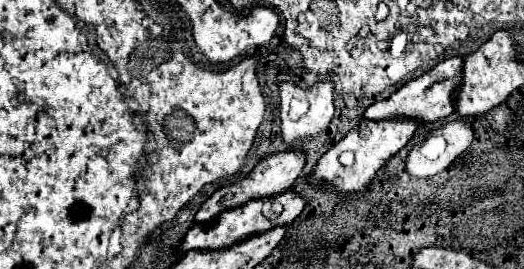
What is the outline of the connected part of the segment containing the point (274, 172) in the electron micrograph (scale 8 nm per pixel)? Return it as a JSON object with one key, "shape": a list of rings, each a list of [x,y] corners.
{"shape":[[[289,149],[289,151],[281,151],[281,153],[273,153],[273,155],[267,155],[263,157],[247,177],[243,177],[241,181],[233,183],[233,185],[225,185],[221,189],[217,189],[205,203],[203,207],[199,209],[195,221],[197,223],[205,223],[205,221],[211,221],[215,219],[221,211],[227,211],[227,209],[233,209],[233,207],[239,207],[251,199],[259,199],[259,197],[271,197],[271,195],[279,195],[287,189],[293,187],[295,179],[299,177],[299,173],[303,171],[307,163],[307,155],[301,151],[301,149]]]}

